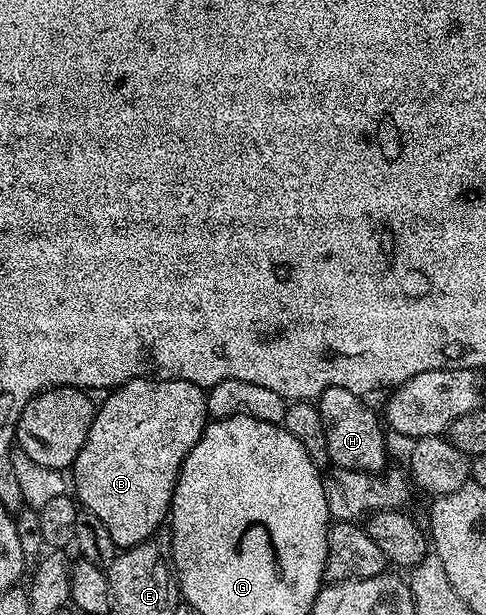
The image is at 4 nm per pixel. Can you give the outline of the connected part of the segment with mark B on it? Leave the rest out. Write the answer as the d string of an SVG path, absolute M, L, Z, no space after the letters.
M135 377L133 381L111 390L105 397L108 398L101 405L99 402L95 410L86 443L82 451L78 451L71 467L70 481L74 486L75 500L87 512L102 519L116 546L130 549L134 545L145 544L163 521L165 524L172 508L180 466L208 426L208 399L205 390L194 383L146 377Z

